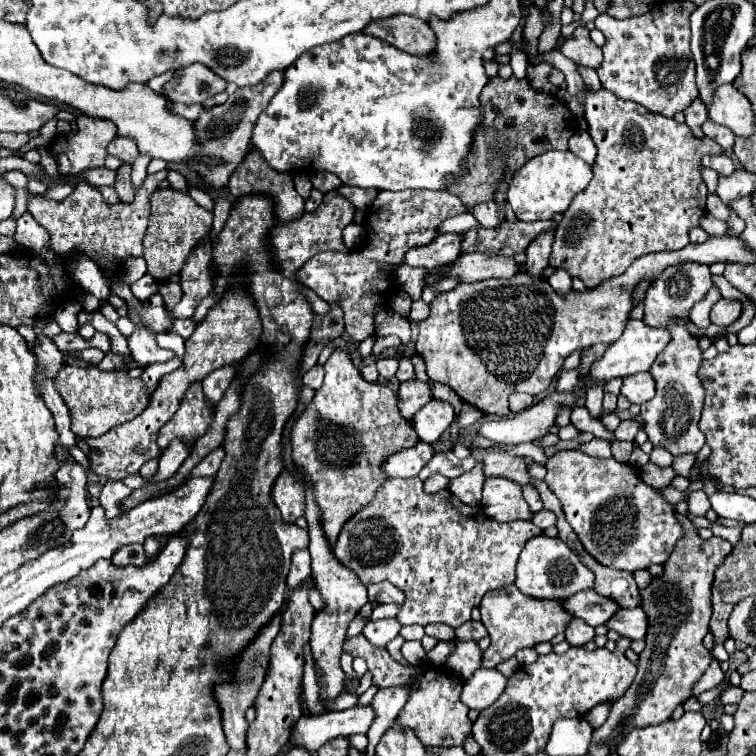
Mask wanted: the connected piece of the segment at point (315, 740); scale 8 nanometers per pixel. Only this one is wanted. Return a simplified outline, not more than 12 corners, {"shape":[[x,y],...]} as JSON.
{"shape":[[370,706],[302,716],[290,744],[316,752],[338,736],[366,734]]}

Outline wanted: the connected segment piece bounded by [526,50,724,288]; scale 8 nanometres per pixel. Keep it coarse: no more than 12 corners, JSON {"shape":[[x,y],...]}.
{"shape":[[562,70],[598,156],[526,248],[590,288],[680,250],[706,214],[686,124]]}

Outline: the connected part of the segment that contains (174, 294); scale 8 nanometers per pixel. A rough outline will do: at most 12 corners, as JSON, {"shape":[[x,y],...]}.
{"shape":[[173,281],[161,283],[159,293],[166,305],[178,303],[180,285]]}

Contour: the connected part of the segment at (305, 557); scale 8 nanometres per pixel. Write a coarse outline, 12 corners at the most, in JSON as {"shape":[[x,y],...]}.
{"shape":[[308,550],[292,554],[292,568],[286,578],[290,590],[310,578]]}

